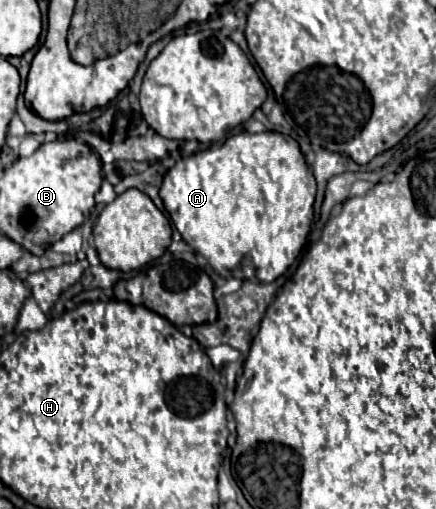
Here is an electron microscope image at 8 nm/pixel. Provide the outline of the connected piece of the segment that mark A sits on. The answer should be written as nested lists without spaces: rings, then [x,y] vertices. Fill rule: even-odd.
[[[241,132],[225,140],[223,146],[195,152],[179,160],[163,178],[161,200],[183,240],[203,254],[223,278],[273,282],[299,256],[313,222],[315,178],[299,144],[279,132]]]

